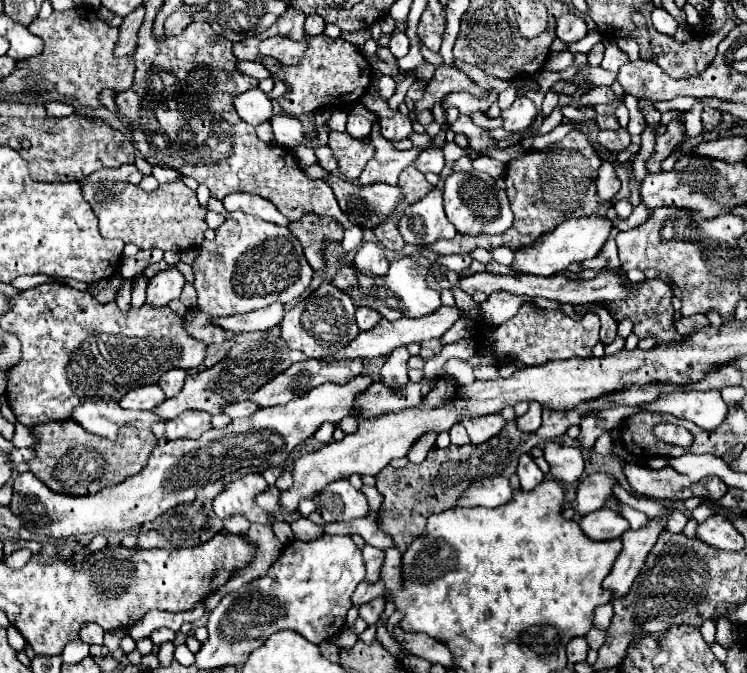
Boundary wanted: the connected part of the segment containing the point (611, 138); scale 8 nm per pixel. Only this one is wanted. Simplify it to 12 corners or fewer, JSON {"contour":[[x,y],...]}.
{"contour":[[626,129],[600,131],[598,143],[610,153],[620,153],[630,145]]}

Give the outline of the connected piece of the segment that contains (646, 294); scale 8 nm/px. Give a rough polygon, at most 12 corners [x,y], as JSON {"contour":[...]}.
{"contour":[[662,279],[628,281],[614,321],[630,319],[638,339],[678,343],[672,291]]}

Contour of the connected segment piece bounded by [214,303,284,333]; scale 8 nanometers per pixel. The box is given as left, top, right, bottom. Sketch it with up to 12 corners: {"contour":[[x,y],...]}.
{"contour":[[282,303],[260,311],[214,317],[232,333],[262,331],[278,325]]}

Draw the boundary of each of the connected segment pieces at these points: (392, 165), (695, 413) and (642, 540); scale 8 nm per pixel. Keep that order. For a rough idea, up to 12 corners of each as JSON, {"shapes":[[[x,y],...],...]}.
{"shapes":[[[380,117],[372,121],[370,143],[376,153],[360,183],[396,185],[400,171],[420,147],[400,151],[380,135]],[[676,391],[644,411],[672,413],[714,431],[730,407],[720,391]],[[664,523],[628,529],[604,589],[628,595]]]}

